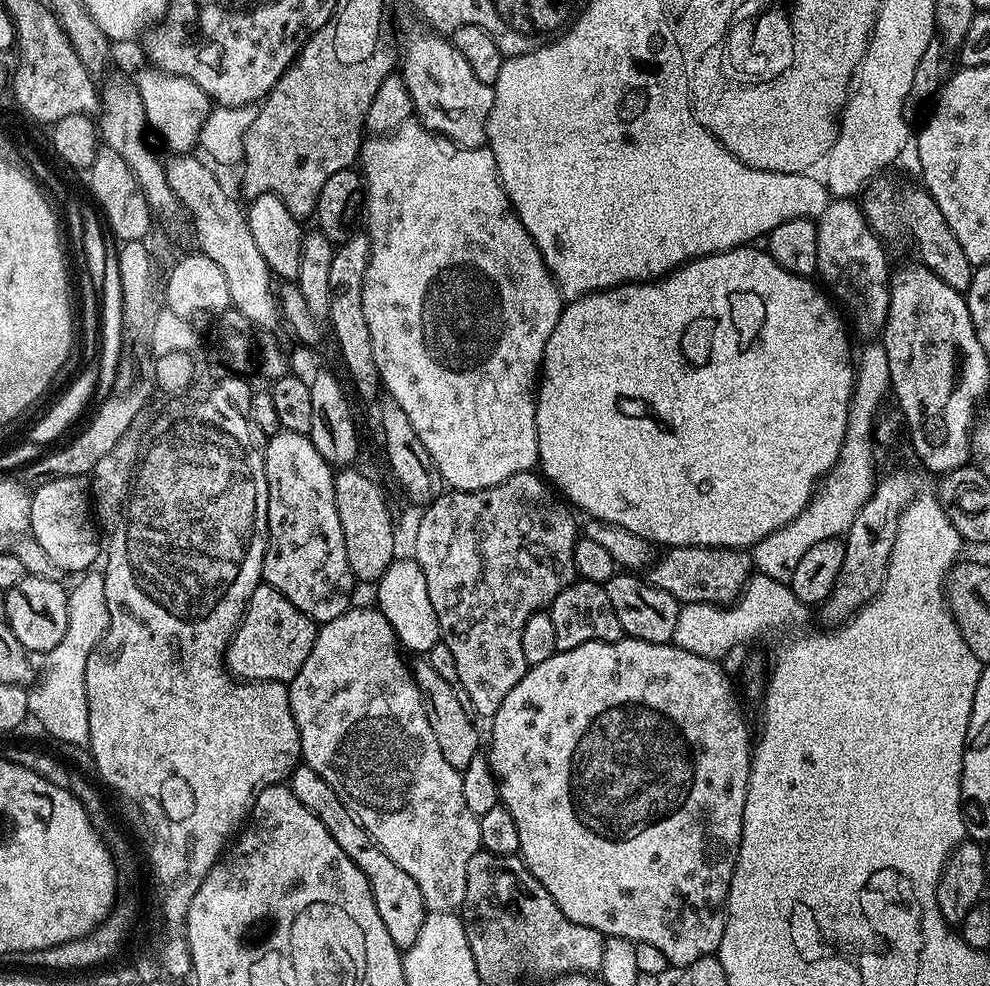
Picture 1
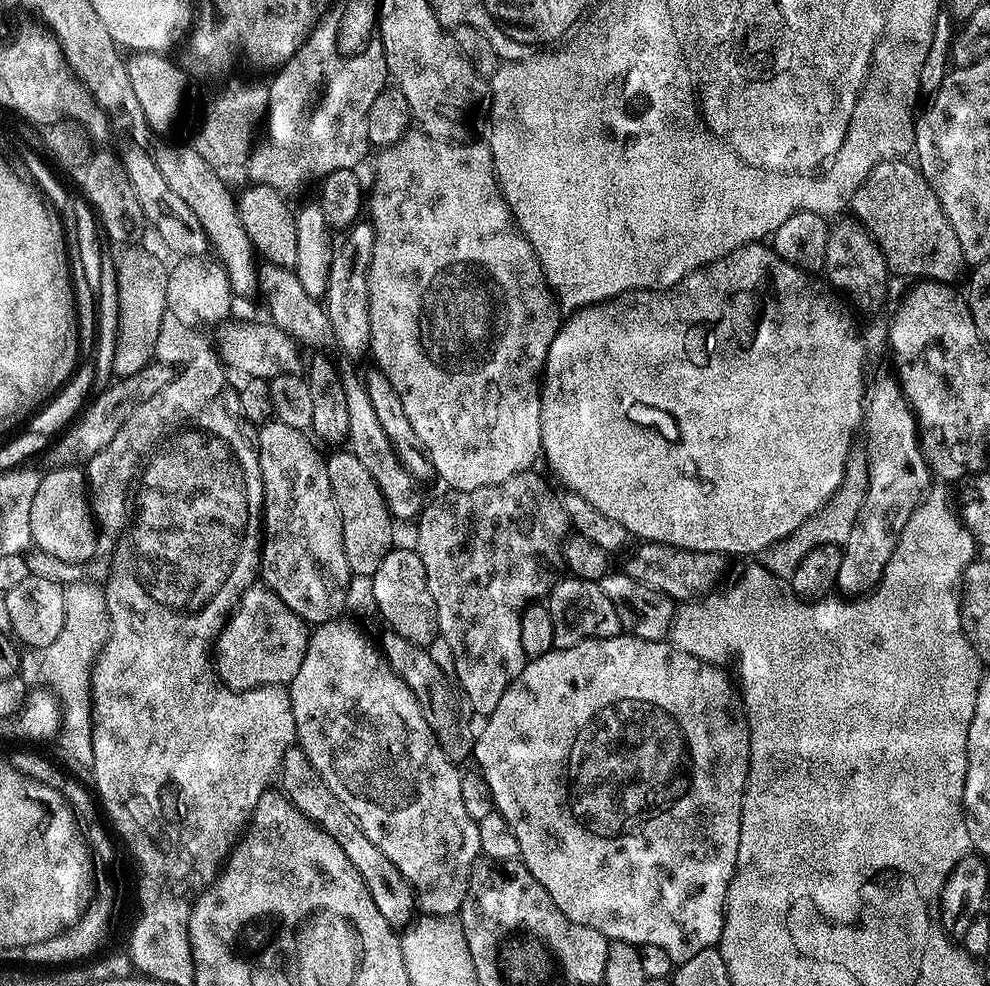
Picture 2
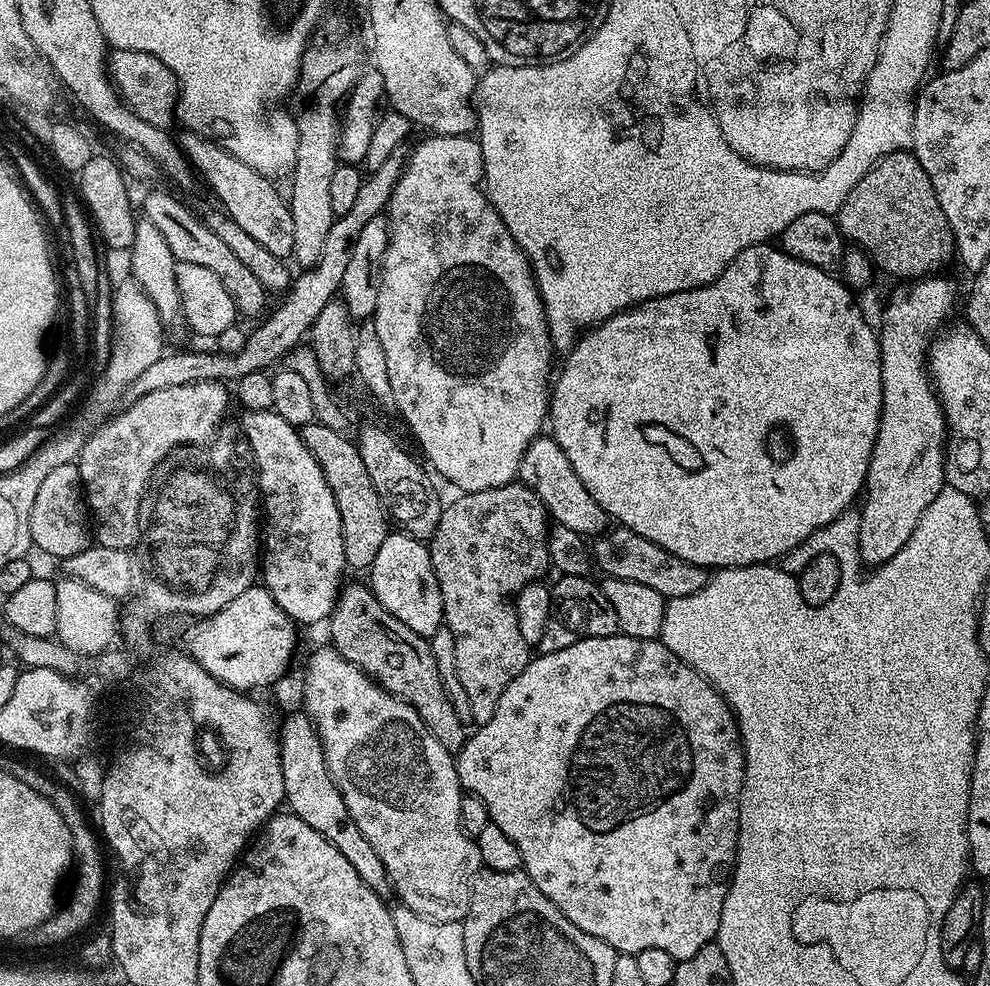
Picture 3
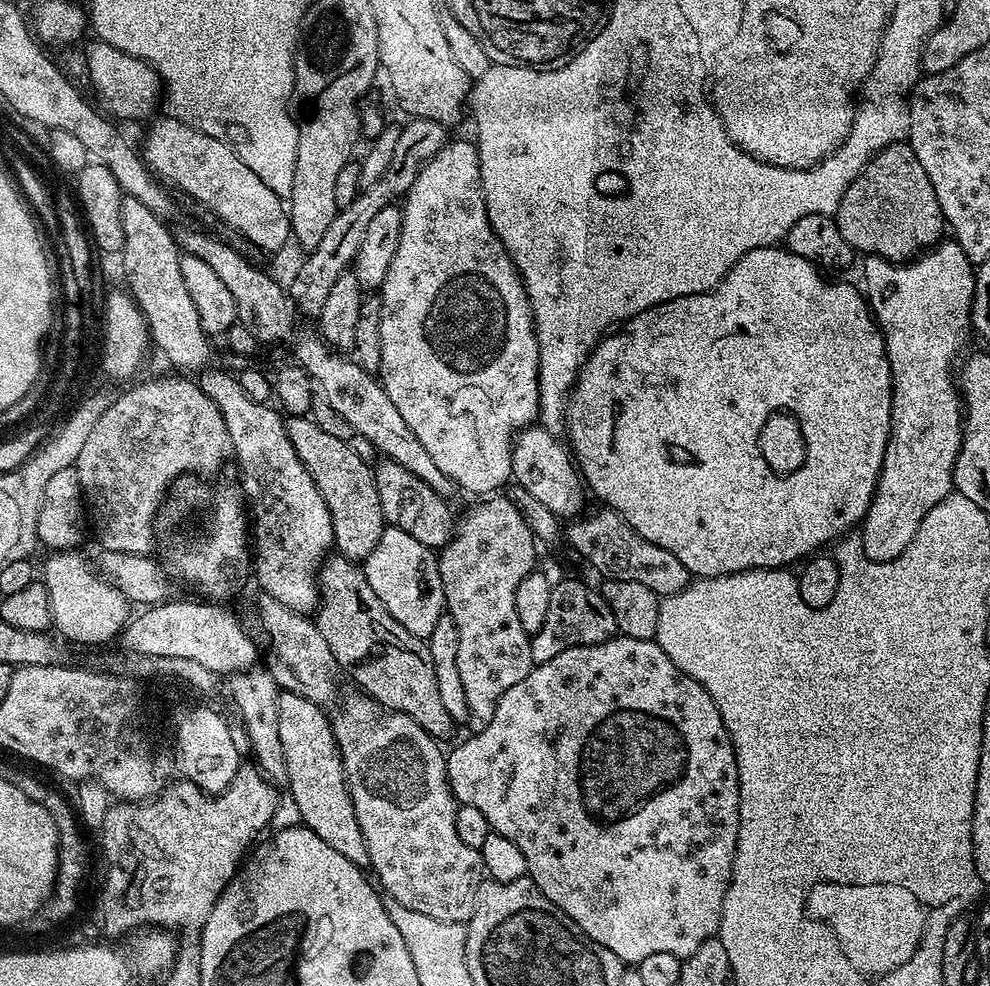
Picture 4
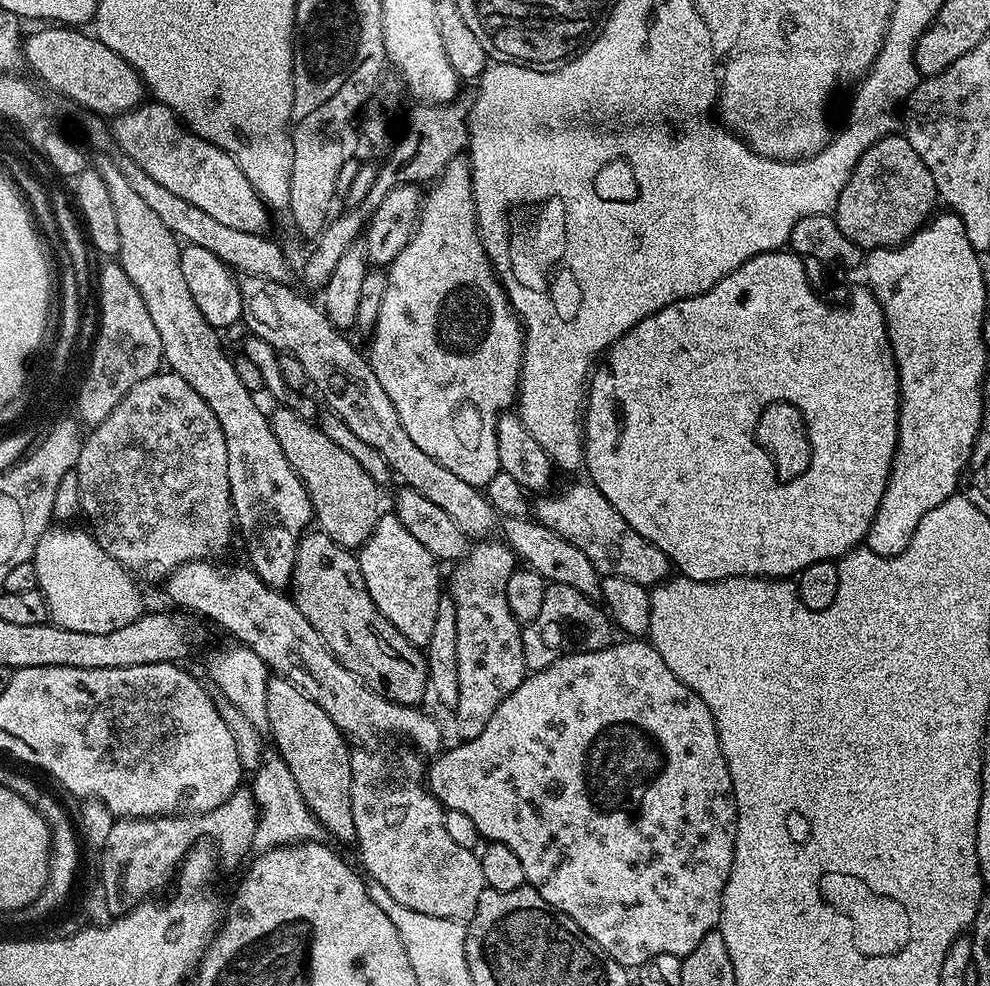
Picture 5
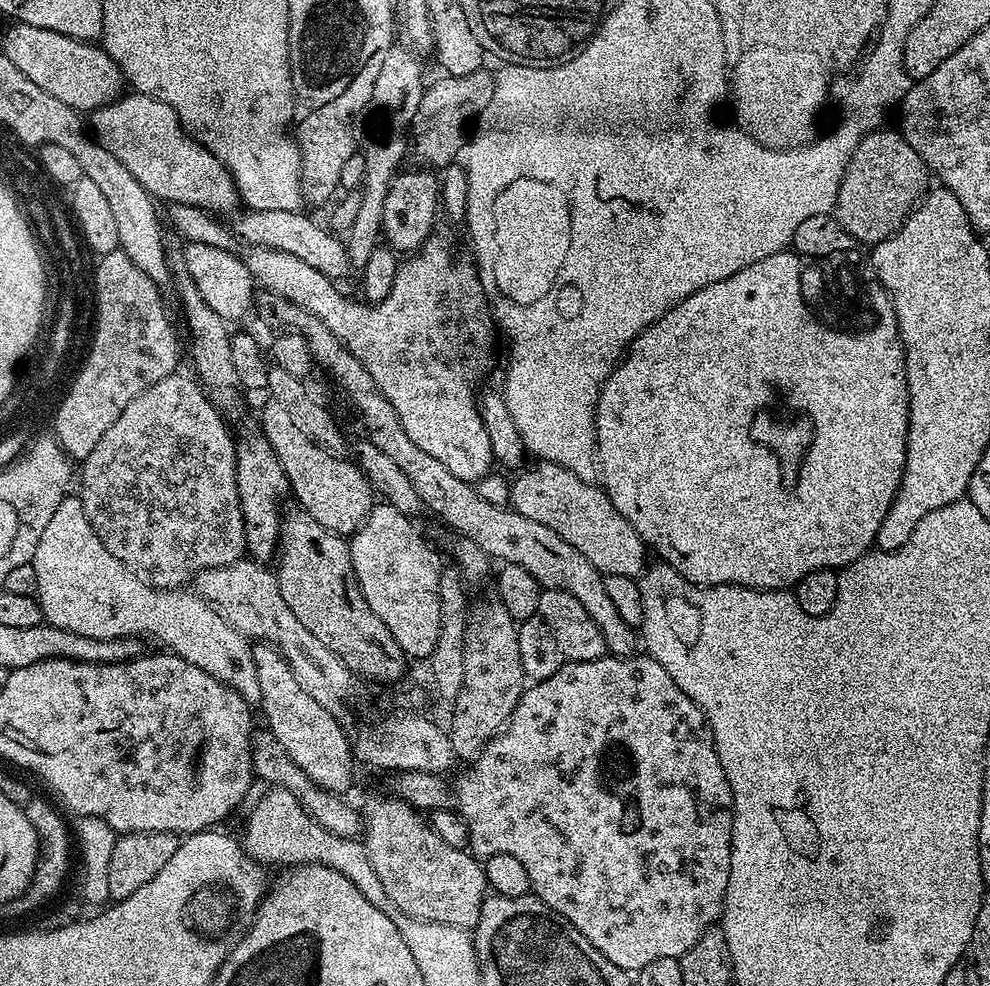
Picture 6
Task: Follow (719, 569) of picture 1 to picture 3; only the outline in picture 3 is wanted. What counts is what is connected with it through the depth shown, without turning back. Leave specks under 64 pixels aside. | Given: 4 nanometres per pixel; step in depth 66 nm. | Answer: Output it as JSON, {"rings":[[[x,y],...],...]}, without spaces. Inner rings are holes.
{"rings":[[[616,526],[595,537],[590,551],[595,567],[600,567],[605,572],[605,577],[626,582],[642,582],[642,586],[658,590],[658,594],[662,594],[668,600],[682,598],[686,594],[702,590],[704,583],[710,578],[709,573],[697,564],[678,558],[678,554],[670,554],[670,550],[634,534],[634,530],[629,528]]]}

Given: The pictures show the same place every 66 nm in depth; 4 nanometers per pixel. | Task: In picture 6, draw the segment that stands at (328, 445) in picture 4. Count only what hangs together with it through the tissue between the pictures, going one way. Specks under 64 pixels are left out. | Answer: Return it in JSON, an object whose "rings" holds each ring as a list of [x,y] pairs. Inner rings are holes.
{"rings":[[[269,399],[260,412],[259,431],[274,450],[278,462],[288,479],[291,495],[296,495],[299,507],[314,522],[334,530],[334,534],[350,538],[366,522],[374,507],[372,484],[364,476],[360,465],[351,459],[328,453],[322,444],[315,444],[302,434],[290,419],[288,411],[273,399]]]}

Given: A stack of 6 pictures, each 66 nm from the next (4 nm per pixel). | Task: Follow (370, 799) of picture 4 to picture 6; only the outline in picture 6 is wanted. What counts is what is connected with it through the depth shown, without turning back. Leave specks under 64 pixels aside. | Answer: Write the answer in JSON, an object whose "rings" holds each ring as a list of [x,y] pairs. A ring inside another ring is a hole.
{"rings":[[[387,795],[374,797],[362,808],[362,839],[370,854],[370,866],[386,886],[386,894],[410,918],[475,929],[486,895],[481,861],[471,851],[442,842],[431,823],[408,801]]]}

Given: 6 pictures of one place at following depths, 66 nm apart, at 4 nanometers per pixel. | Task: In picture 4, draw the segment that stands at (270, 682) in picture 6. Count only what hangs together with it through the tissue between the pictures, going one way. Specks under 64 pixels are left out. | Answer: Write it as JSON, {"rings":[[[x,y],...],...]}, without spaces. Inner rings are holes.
{"rings":[[[281,691],[278,702],[278,742],[282,742],[282,754],[286,754],[286,792],[294,798],[294,806],[298,806],[300,824],[314,830],[314,834],[318,834],[318,838],[322,838],[326,846],[331,846],[333,850],[338,850],[338,854],[350,858],[350,862],[357,864],[360,869],[367,869],[369,862],[366,838],[362,838],[362,826],[358,826],[358,814],[354,814],[354,802],[346,786],[344,767],[332,733],[329,713],[310,698],[300,696],[296,692]]]}

